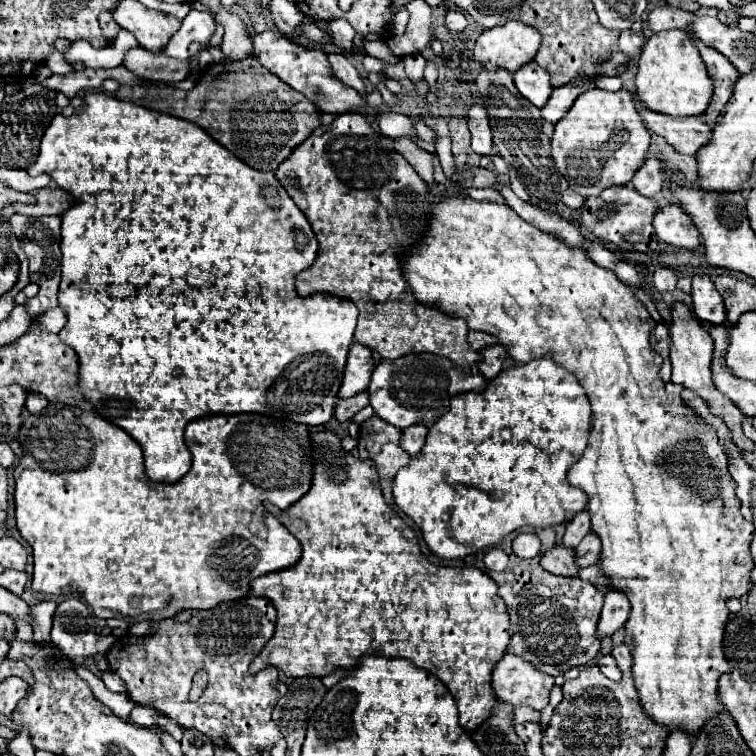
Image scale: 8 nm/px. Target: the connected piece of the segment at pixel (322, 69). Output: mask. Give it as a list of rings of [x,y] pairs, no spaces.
[[[264,30],[264,32],[256,34],[252,38],[252,44],[254,44],[254,56],[260,60],[260,64],[264,68],[268,68],[272,74],[276,74],[280,80],[290,84],[294,90],[304,94],[308,100],[312,100],[318,106],[318,110],[322,110],[326,114],[342,114],[354,106],[366,104],[364,98],[356,90],[344,86],[340,80],[336,80],[332,76],[330,64],[322,50],[298,46],[292,40],[284,38],[278,32],[272,32],[272,30]]]

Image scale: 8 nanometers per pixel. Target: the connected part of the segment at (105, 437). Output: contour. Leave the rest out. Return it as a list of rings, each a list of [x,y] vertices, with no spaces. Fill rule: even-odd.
[[[48,404],[40,414],[30,414],[28,418],[24,418],[18,442],[22,444],[22,450],[26,452],[24,452],[24,458],[18,462],[18,466],[14,468],[14,478],[16,478],[14,502],[16,502],[16,526],[22,538],[32,546],[32,552],[34,552],[32,590],[44,592],[44,594],[56,594],[56,596],[74,592],[94,610],[98,618],[122,616],[122,618],[132,618],[132,622],[142,622],[142,620],[160,622],[164,618],[174,618],[182,610],[212,610],[220,602],[244,598],[248,596],[250,582],[254,578],[294,566],[302,556],[300,542],[282,524],[278,524],[274,516],[270,516],[264,510],[264,502],[274,502],[278,508],[284,510],[310,490],[310,480],[312,480],[310,426],[296,424],[292,420],[276,420],[266,414],[230,414],[230,416],[218,414],[218,416],[204,416],[190,422],[186,426],[184,438],[186,438],[186,446],[192,452],[192,468],[180,482],[168,486],[168,484],[158,484],[148,480],[144,472],[142,450],[130,434],[126,434],[122,428],[94,414],[84,414],[76,406]],[[282,424],[292,426],[292,454],[284,448],[286,428],[282,428]]]

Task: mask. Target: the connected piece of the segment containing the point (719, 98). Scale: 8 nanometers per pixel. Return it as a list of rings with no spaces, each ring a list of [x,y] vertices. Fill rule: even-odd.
[[[700,42],[698,50],[700,50],[700,56],[702,56],[702,60],[704,60],[706,68],[708,68],[708,74],[712,78],[712,82],[714,82],[714,98],[712,98],[706,114],[704,114],[704,122],[706,124],[714,124],[716,118],[718,118],[718,114],[722,112],[724,104],[730,100],[730,96],[734,92],[734,84],[736,84],[736,80],[738,80],[740,74],[714,48],[708,48],[708,46],[704,46]]]

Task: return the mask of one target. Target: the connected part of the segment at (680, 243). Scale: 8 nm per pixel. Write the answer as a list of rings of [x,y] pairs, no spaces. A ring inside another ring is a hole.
[[[676,204],[664,206],[654,216],[654,230],[660,240],[686,250],[696,250],[700,246],[700,234],[692,224],[690,216]]]

